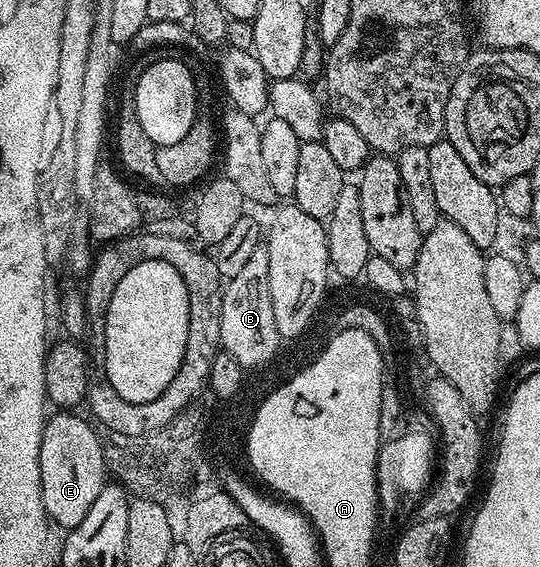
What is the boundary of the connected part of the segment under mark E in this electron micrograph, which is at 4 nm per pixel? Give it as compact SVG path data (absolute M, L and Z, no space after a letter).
M59 409L44 422L39 458L41 501L45 505L45 513L48 520L54 526L56 523L63 527L64 532L73 530L81 525L81 521L85 521L85 513L89 513L93 501L97 501L97 493L101 493L104 483L109 479L100 432L75 414L79 413L71 409Z

